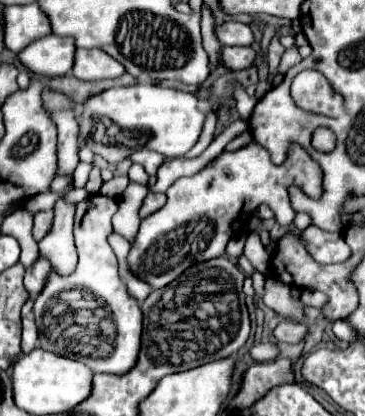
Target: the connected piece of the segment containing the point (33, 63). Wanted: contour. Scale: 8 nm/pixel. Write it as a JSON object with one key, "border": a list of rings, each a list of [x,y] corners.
{"border":[[[45,35],[29,43],[17,57],[27,71],[37,77],[57,77],[71,71],[75,45],[73,39]]]}

